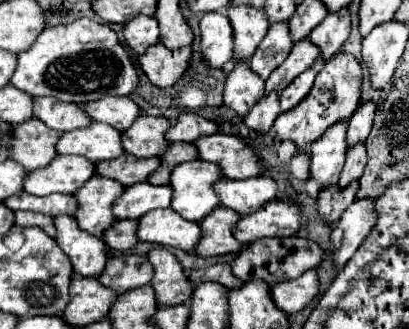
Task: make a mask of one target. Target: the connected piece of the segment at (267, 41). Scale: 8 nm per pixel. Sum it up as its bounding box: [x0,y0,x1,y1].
[251,22,293,78]

